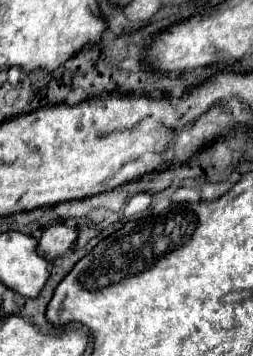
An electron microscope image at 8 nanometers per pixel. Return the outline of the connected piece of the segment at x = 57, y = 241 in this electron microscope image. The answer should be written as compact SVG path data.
M54 224L42 232L38 254L46 260L56 260L70 252L78 240L78 230L66 226L66 224Z

